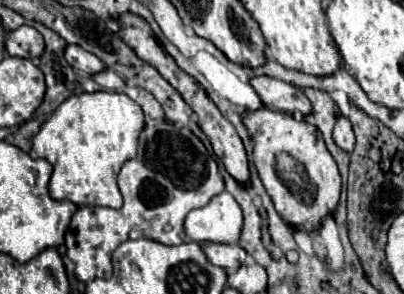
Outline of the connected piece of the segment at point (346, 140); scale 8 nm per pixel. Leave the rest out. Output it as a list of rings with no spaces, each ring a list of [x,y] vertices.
[[[338,117],[336,125],[334,125],[334,141],[340,149],[344,149],[346,153],[352,153],[354,149],[354,133],[352,133],[352,125],[346,117]]]

